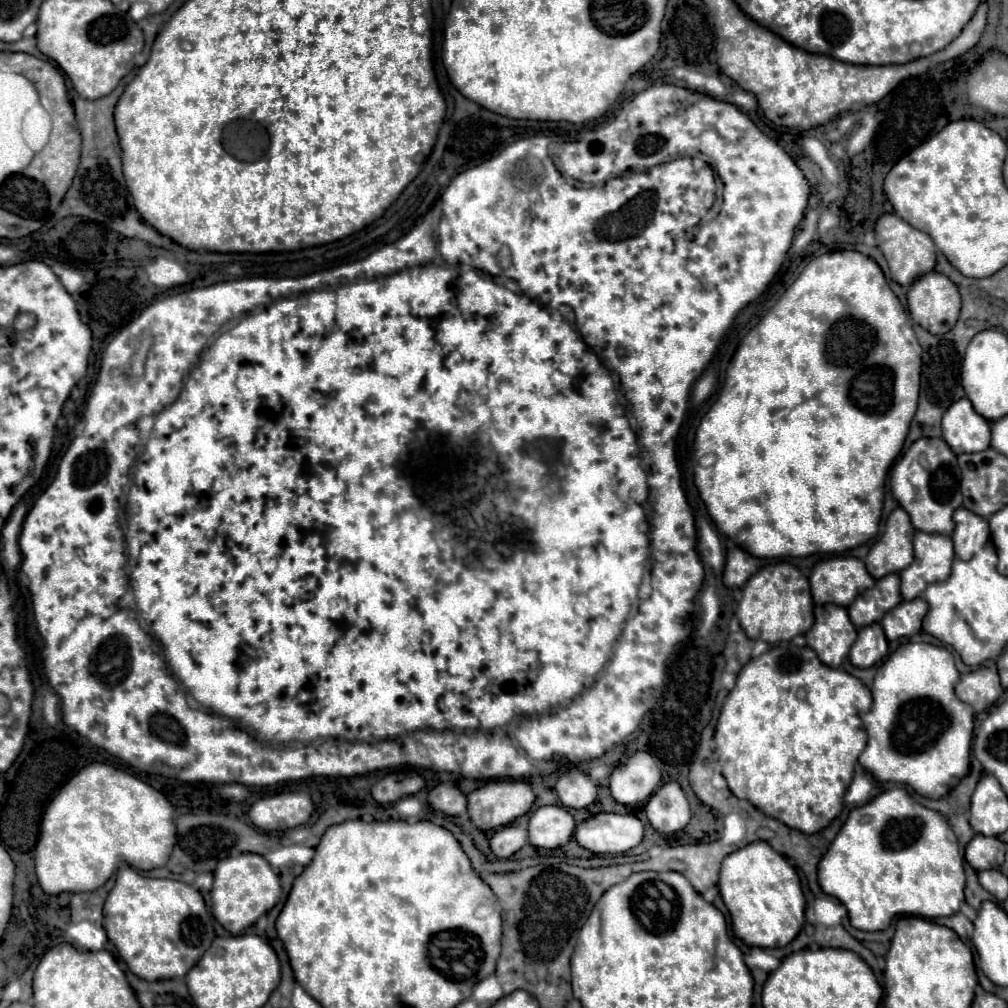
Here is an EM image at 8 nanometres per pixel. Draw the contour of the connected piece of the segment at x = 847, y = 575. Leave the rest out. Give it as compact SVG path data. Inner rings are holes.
M834 556L818 562L810 576L812 598L816 604L838 604L848 608L854 598L872 588L874 578L862 560L852 556Z

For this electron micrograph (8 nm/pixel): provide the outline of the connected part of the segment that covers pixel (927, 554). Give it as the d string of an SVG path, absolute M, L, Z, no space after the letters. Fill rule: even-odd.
M914 534L914 562L900 572L900 592L904 600L924 594L928 584L942 582L950 574L954 560L954 546L950 536L942 534Z

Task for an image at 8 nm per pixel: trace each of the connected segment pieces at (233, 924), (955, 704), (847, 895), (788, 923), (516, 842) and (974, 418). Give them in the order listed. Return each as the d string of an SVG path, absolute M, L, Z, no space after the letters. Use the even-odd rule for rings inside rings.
M240 854L224 858L214 870L212 888L212 914L232 934L250 928L262 914L266 914L280 898L282 888L276 872L260 854Z
M904 644L878 668L872 698L874 704L870 712L860 714L864 730L868 734L868 744L860 754L858 762L878 780L878 782L898 782L908 784L916 794L928 798L944 798L970 770L970 742L974 728L974 710L966 702L958 700L954 684L958 682L958 670L954 666L954 656L946 648L932 644Z
M890 788L848 814L842 830L818 864L818 882L826 894L838 898L846 906L854 928L876 932L886 930L890 920L898 914L938 918L958 912L964 902L966 876L958 842L948 820L942 814L920 806L904 788Z
M752 842L728 854L720 870L720 896L730 912L732 932L748 946L780 948L790 944L804 924L804 898L792 866L766 842Z
M504 826L500 830L496 830L496 834L490 840L490 850L498 856L498 858L510 858L512 854L516 854L524 844L528 842L528 834L522 826Z
M962 398L946 410L942 436L954 454L974 454L990 446L990 424L974 412L968 398Z

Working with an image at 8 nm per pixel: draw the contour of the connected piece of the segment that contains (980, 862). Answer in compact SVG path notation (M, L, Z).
M976 834L968 846L966 846L966 860L968 864L980 872L988 868L1000 868L1004 862L1006 854L1006 844L1000 842L998 838L986 838L982 834Z

